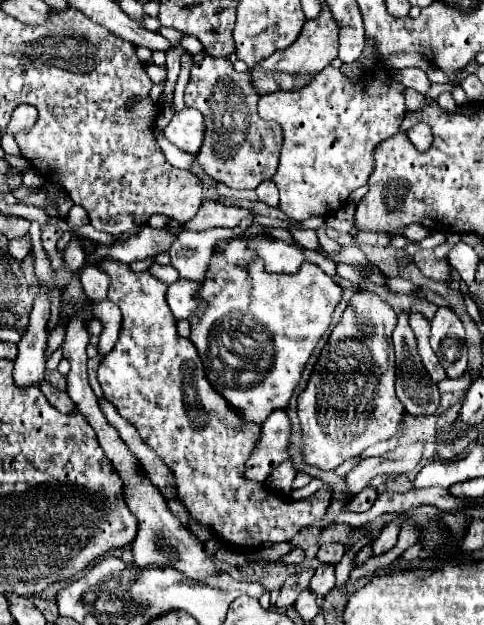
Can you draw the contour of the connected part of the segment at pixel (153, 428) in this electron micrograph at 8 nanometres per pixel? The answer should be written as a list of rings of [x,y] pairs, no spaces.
[[[108,261],[108,265],[98,265],[98,267],[104,269],[104,271],[110,275],[112,283],[110,283],[110,289],[108,289],[108,299],[120,307],[122,317],[124,317],[122,329],[120,329],[120,339],[116,341],[114,349],[102,359],[102,365],[98,367],[98,381],[100,381],[100,385],[102,385],[104,397],[118,409],[118,413],[120,413],[126,421],[130,421],[130,423],[138,429],[138,433],[140,433],[140,437],[144,439],[144,443],[150,445],[150,447],[154,449],[154,453],[156,453],[156,455],[168,465],[168,469],[174,473],[174,477],[176,477],[178,501],[184,503],[184,507],[186,507],[188,513],[190,513],[190,519],[192,519],[192,521],[198,521],[198,523],[202,523],[202,525],[208,525],[208,527],[216,533],[216,537],[220,537],[220,539],[226,541],[228,545],[238,547],[238,549],[244,549],[244,551],[260,549],[260,547],[266,545],[266,543],[292,541],[292,537],[294,537],[298,531],[308,529],[308,527],[312,527],[314,523],[322,521],[324,515],[326,515],[326,511],[328,511],[328,507],[330,507],[330,501],[332,501],[332,487],[330,487],[330,485],[326,485],[324,489],[316,491],[316,493],[314,493],[312,497],[308,497],[308,499],[292,501],[290,497],[280,495],[280,493],[268,489],[266,483],[250,481],[250,479],[244,477],[244,463],[248,461],[248,457],[252,455],[252,451],[254,451],[254,447],[256,447],[256,443],[258,443],[258,439],[260,439],[260,429],[262,429],[262,425],[258,425],[258,423],[244,423],[240,411],[234,409],[234,407],[210,385],[210,381],[206,379],[206,371],[204,371],[204,367],[202,367],[202,361],[200,361],[200,355],[198,355],[196,347],[192,345],[190,339],[180,337],[178,331],[176,331],[176,319],[172,317],[172,311],[168,309],[168,303],[166,303],[166,289],[168,289],[168,285],[164,285],[162,281],[156,281],[156,279],[154,279],[150,273],[146,273],[146,271],[144,271],[144,273],[132,273],[132,271],[128,269],[128,265],[120,265],[120,261]]]

